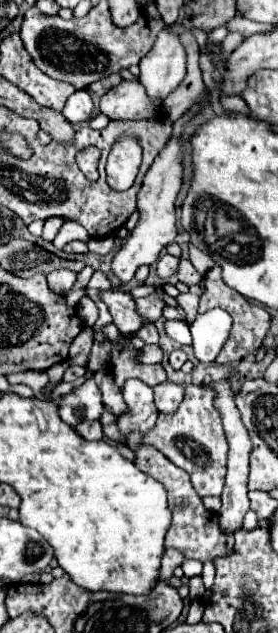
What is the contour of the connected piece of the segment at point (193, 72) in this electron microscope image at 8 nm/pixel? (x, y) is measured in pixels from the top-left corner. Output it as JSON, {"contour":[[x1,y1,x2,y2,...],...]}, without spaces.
{"contour":[[181,33,179,37,185,45,189,63,183,83,163,103,169,121,177,121,181,113,185,113,185,109,189,109,205,93,205,83,201,79,201,69,199,69,199,45,195,43,193,33]]}

